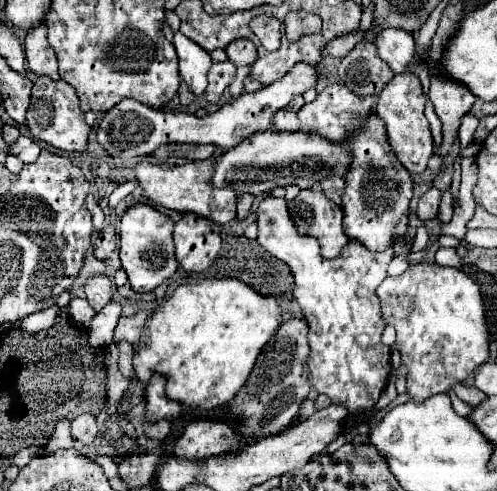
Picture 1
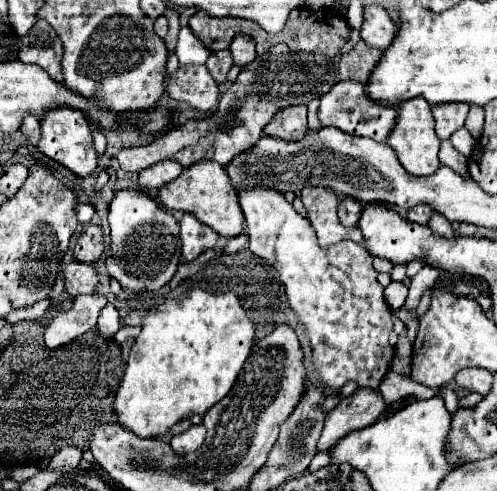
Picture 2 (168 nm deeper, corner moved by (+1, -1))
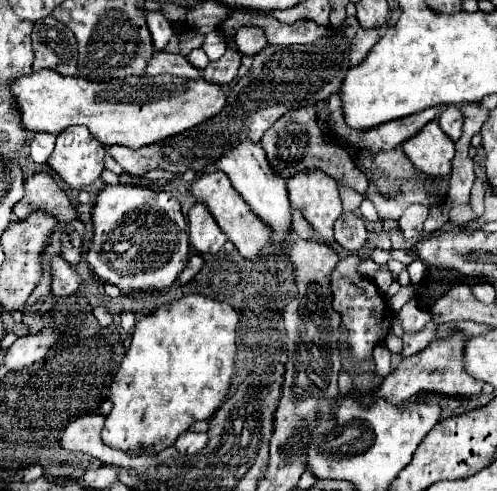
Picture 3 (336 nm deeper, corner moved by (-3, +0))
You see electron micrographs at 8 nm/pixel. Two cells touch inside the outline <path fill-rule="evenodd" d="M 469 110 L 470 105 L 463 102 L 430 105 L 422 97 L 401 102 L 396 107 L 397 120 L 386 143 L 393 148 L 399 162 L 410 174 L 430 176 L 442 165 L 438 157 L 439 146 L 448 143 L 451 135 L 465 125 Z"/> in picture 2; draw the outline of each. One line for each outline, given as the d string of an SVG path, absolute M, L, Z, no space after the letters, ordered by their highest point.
M418 97L401 102L401 105L396 107L396 111L398 116L395 127L386 143L393 148L399 162L410 174L430 176L442 165L438 153L439 146L444 143L435 132L436 123L433 119L432 105L428 104L425 98Z
M451 102L441 105L432 105L435 132L437 137L448 143L451 135L465 125L470 105L463 102Z

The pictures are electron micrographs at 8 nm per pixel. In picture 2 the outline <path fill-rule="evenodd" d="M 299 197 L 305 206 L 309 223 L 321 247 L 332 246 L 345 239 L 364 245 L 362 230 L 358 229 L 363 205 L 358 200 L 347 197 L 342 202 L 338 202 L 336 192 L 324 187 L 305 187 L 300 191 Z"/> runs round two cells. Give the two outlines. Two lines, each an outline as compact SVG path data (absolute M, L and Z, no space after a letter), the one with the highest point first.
M305 187L299 197L321 247L332 246L345 239L364 245L362 230L346 229L338 222L339 202L336 192L324 187Z
M344 198L338 203L338 222L346 229L358 229L362 213L362 203L354 198Z

